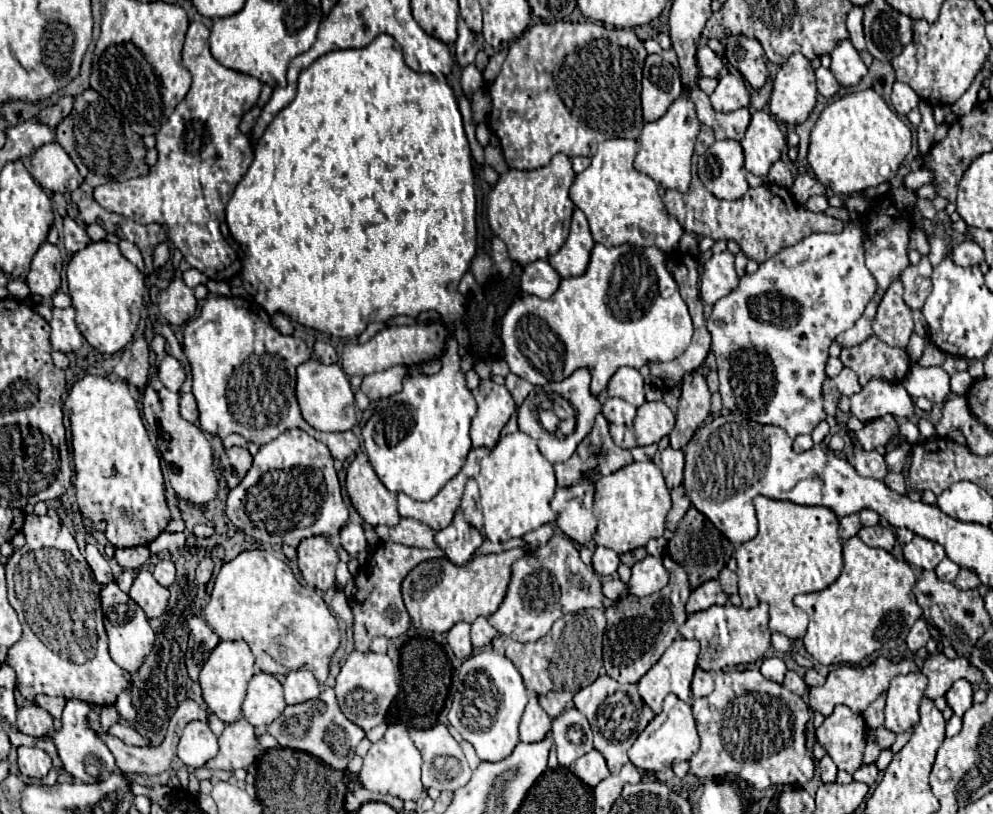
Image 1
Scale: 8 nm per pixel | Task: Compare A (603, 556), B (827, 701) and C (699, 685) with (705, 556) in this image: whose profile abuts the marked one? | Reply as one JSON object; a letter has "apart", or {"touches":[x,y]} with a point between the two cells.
{"A":"apart","B":"apart","C":"apart"}

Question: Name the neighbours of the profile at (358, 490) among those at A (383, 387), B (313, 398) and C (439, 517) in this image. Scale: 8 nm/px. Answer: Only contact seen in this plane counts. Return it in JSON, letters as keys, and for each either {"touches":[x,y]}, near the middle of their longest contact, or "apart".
{"A":"apart","B":"apart","C":{"touches":[397,506]}}

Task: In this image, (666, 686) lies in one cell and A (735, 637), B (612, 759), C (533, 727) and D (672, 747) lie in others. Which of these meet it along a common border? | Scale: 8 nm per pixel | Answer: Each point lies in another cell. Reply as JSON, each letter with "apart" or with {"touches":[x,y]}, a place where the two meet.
{"A":{"touches":[699,646]},"B":{"touches":[644,700]},"C":"apart","D":{"touches":[677,696]}}

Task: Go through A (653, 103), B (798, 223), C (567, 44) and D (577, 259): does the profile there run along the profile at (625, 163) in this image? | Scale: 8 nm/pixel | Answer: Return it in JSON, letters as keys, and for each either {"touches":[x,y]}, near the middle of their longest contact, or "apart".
{"A":"apart","B":{"touches":[669,213]},"C":{"touches":[612,138]},"D":{"touches":[588,223]}}

